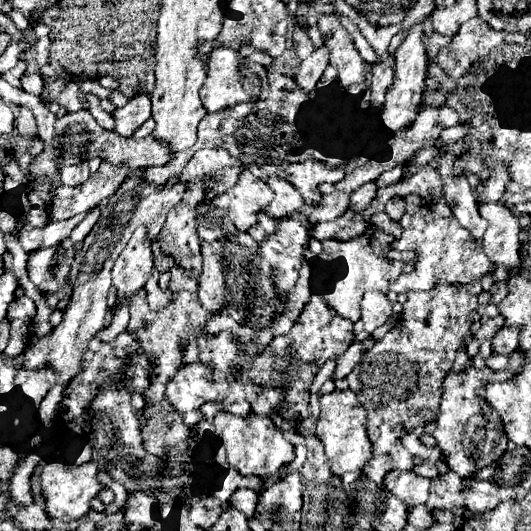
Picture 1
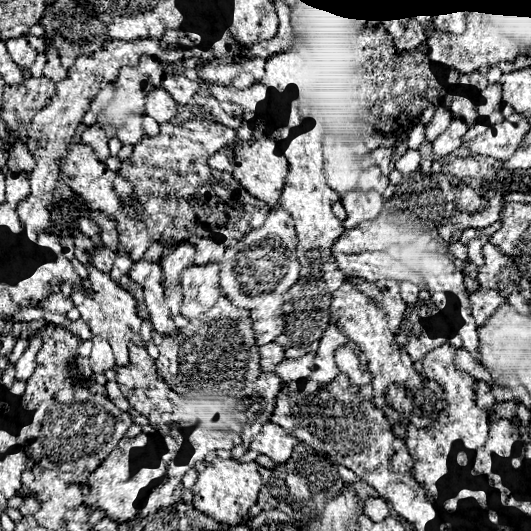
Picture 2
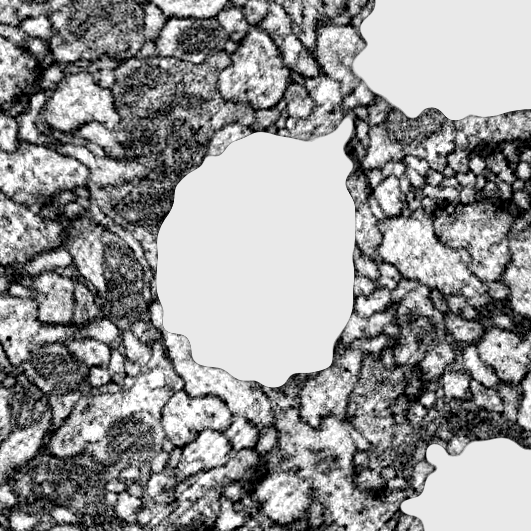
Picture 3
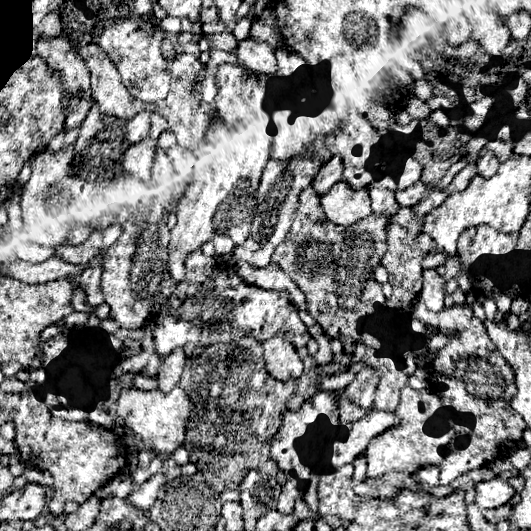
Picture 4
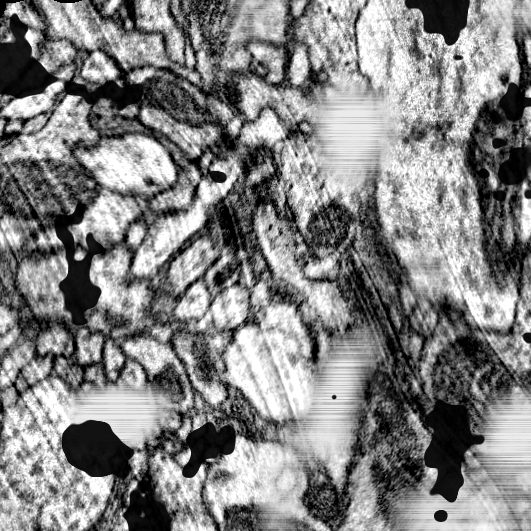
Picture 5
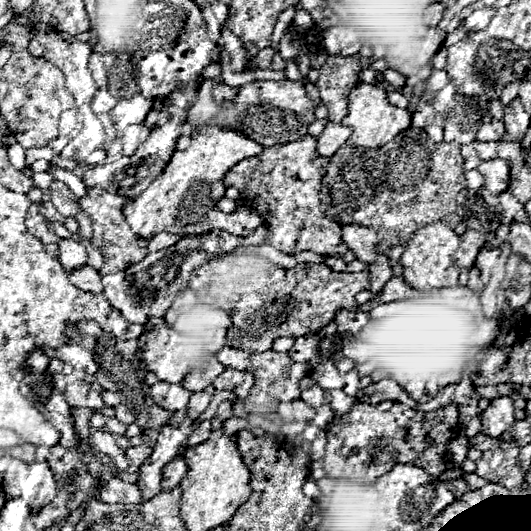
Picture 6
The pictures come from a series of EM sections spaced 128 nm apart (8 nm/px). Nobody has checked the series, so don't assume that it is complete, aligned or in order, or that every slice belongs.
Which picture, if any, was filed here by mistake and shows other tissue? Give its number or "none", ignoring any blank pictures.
5

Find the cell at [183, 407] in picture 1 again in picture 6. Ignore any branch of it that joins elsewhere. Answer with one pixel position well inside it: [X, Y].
[363, 241]

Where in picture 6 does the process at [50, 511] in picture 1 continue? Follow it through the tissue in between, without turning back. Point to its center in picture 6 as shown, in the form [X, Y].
[374, 120]

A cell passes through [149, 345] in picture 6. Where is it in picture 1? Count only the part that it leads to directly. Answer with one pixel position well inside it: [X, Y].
[230, 80]

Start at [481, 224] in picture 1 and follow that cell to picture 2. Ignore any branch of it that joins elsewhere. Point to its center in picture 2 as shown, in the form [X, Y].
[50, 136]

